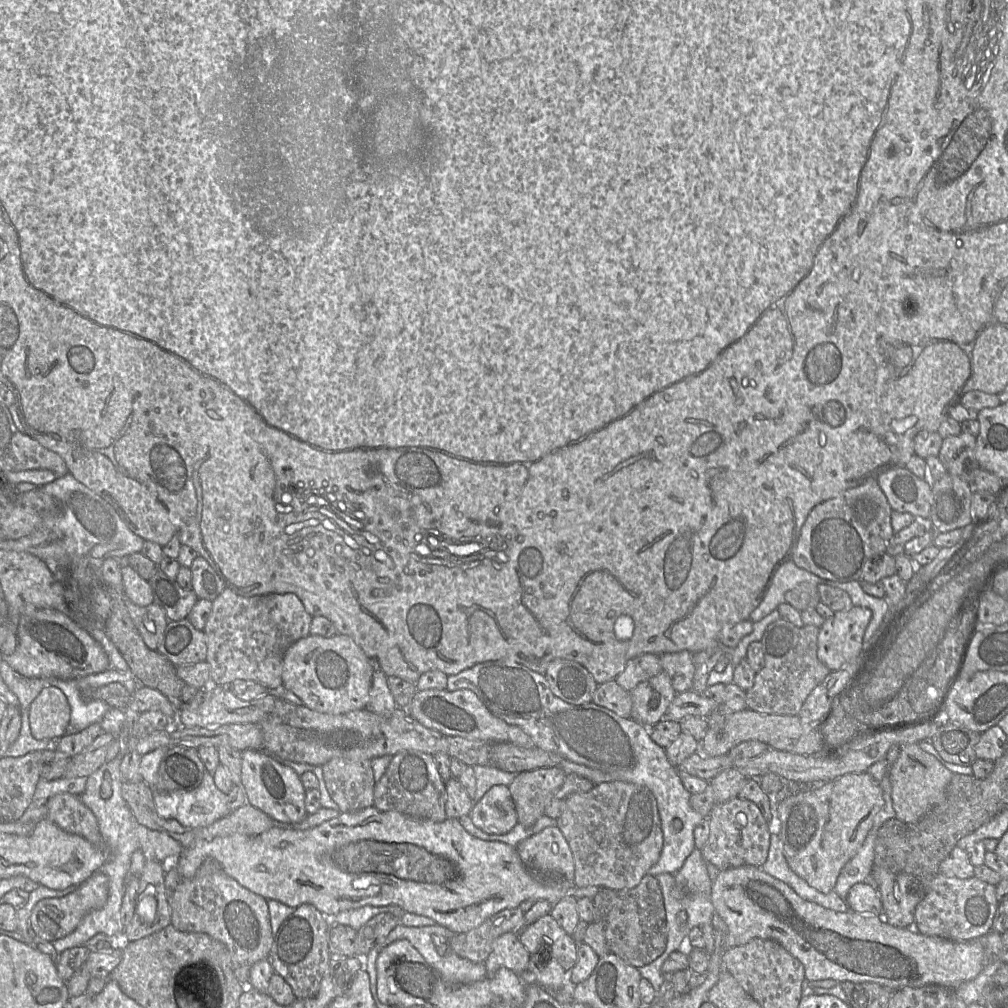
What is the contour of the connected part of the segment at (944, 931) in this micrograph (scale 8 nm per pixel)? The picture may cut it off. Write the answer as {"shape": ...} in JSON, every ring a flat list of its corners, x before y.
{"shape":[[934,875,925,898,916,906,914,928,926,936,954,941,969,941,987,935,993,927,999,901,996,886,973,876,967,879]]}

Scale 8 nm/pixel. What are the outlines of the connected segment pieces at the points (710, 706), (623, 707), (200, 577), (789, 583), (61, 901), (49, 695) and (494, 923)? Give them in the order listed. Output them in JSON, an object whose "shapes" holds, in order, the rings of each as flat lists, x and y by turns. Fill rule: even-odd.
{"shapes":[[[692,691,679,693,669,705,665,718,681,722,687,717,706,718,718,708,724,705,717,705,713,700,704,695]],[[613,679,599,684,593,694,592,703,607,708,623,718,631,718,632,699,630,693]],[[200,555,192,562,192,591,198,599,215,600,225,589,222,579,210,564]],[[792,560,784,562,774,573,764,598,751,613,750,620,760,621,785,602,785,593,800,583,826,584,834,587,834,581,820,578,807,570,799,568]],[[101,873,92,874,74,892,59,898,44,898,36,903,30,916,30,925,38,942,54,942,72,933,91,911,101,909,107,902,109,879]],[[47,686,32,701,29,725,37,740,58,740,68,730,70,707,65,695,56,686]],[[519,907,501,910,478,927,455,934,450,941,450,947,461,958,483,963,492,952,495,940,504,933,515,931,522,917]]]}

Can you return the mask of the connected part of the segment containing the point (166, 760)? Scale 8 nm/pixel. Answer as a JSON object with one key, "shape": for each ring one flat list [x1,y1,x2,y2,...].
{"shape":[[176,745,167,750,160,762,156,789,192,791,201,784,206,771,197,748]]}

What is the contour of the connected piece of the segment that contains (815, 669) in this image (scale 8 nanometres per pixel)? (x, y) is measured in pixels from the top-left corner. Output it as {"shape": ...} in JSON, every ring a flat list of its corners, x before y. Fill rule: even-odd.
{"shape":[[780,617,770,623,761,638,764,667,755,673,754,685,746,691,747,709,762,714,796,716,812,690,830,670,817,657,819,628,814,625,797,627]]}

